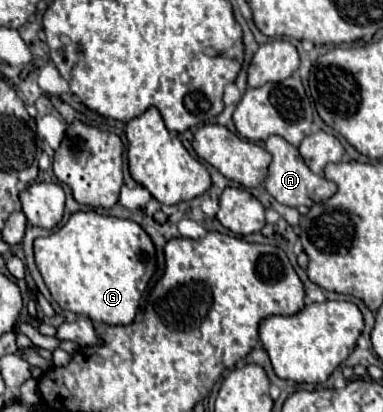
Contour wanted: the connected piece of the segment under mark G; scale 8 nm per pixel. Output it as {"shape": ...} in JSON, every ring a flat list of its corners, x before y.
{"shape":[[77,211,61,229,49,237,35,239,35,263,47,289,51,291,51,297,61,309,107,325,127,325,135,319,141,293,155,271,155,247,151,237,135,221,101,215,97,211]]}

